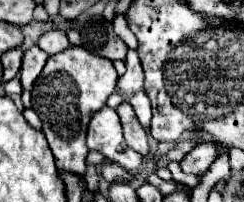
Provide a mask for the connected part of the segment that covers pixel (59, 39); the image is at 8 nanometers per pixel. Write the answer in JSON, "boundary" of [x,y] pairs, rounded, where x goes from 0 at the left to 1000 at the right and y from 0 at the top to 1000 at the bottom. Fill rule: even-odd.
{"boundary":[[[201,149],[201,158],[184,158],[184,168],[160,188],[152,228],[160,228],[168,248],[184,248],[193,267],[217,277],[217,267],[234,267],[234,257],[258,257],[258,248],[283,238],[291,218],[283,218],[275,168],[266,168],[258,149]]]}

